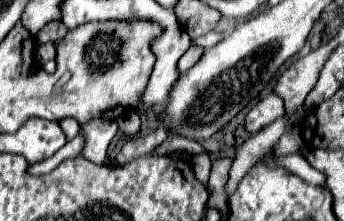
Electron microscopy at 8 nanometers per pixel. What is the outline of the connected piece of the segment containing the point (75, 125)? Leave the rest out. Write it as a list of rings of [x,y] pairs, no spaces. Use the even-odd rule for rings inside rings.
[[[65,118],[59,122],[67,141],[72,140],[80,133],[80,124],[73,118]]]

